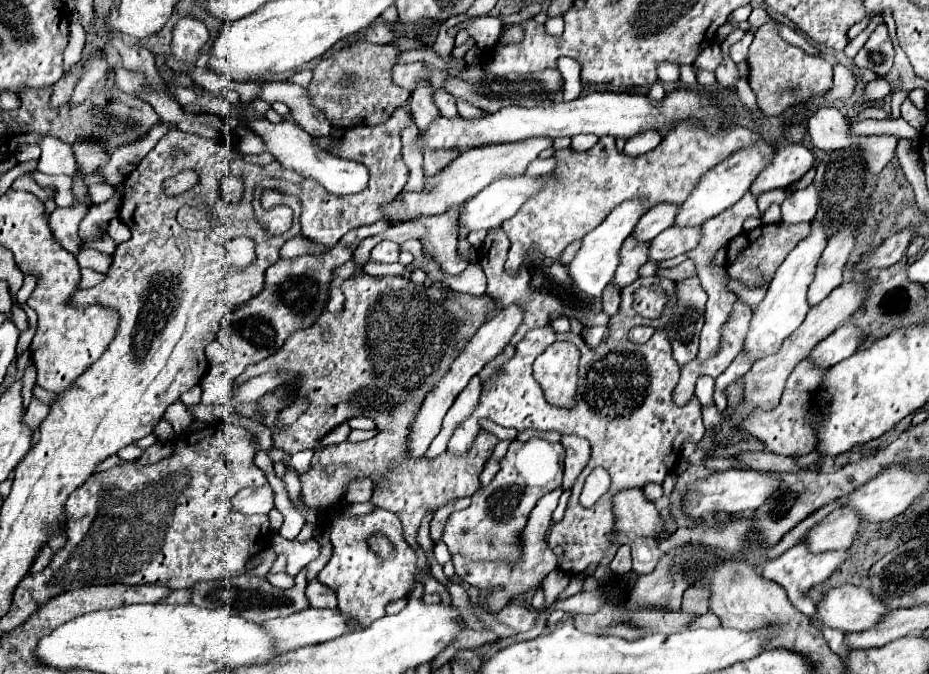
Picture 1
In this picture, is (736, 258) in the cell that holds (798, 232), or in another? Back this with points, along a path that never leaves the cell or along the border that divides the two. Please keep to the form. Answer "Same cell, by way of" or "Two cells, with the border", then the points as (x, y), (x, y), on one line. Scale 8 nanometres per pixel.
Same cell, by way of (768, 250)

